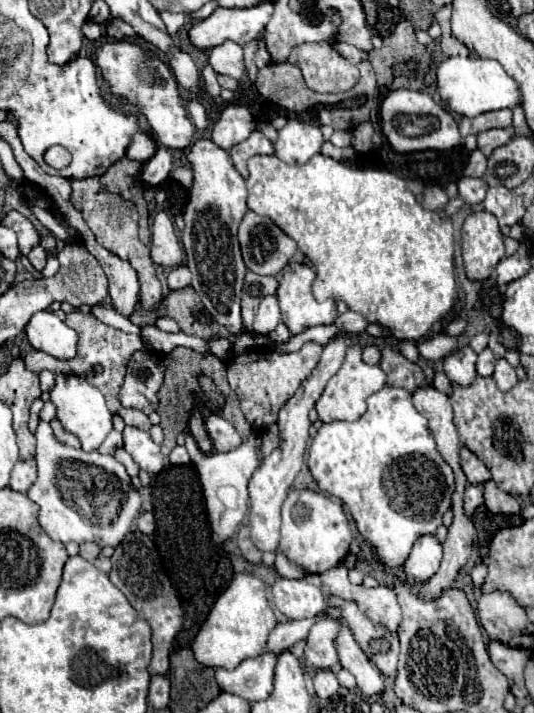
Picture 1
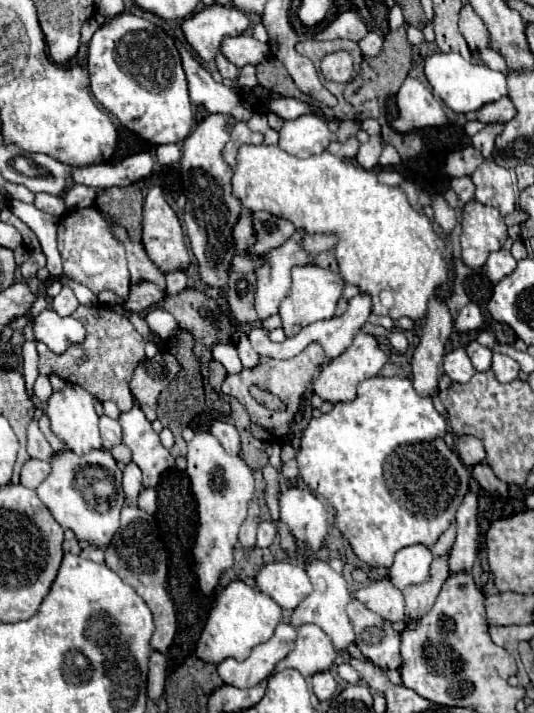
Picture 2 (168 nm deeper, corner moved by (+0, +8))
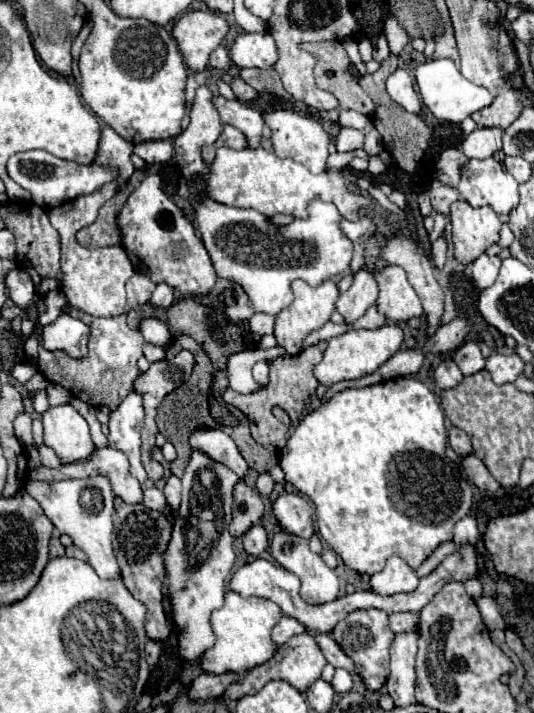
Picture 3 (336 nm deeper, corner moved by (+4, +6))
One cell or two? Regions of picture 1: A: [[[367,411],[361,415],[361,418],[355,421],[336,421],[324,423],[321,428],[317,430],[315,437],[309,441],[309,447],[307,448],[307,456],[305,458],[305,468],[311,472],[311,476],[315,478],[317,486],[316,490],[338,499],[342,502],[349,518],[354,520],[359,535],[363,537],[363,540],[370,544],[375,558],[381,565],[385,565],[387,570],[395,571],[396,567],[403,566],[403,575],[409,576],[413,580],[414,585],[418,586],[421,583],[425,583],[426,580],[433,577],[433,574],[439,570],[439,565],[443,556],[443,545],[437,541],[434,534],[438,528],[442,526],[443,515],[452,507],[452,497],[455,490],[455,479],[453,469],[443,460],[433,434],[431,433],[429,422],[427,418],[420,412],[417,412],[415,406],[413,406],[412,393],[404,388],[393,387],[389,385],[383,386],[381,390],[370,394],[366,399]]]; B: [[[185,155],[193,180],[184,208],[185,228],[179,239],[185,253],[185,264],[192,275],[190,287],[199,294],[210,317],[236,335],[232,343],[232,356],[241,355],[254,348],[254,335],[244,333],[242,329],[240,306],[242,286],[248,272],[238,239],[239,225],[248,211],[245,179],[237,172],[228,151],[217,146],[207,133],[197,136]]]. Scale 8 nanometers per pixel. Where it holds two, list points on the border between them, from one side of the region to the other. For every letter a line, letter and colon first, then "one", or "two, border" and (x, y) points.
A: two, border (433, 535), (422, 534), (411, 546), (403, 565)
B: one

